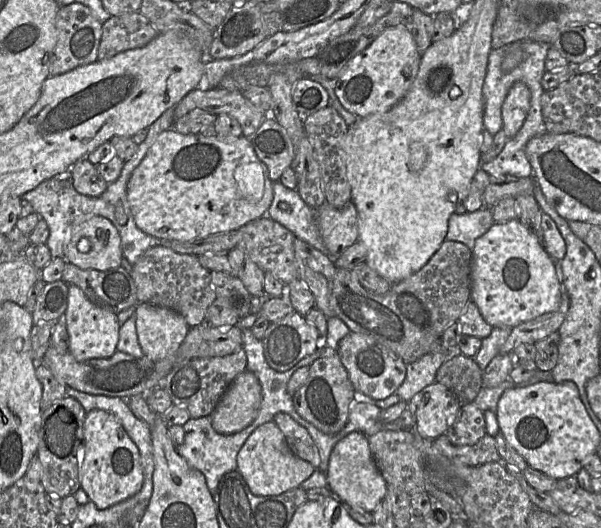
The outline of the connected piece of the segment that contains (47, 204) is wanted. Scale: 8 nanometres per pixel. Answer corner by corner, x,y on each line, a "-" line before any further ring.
174,108
166,110
147,129
146,139
138,145
135,155
124,163
120,177
115,182
109,183
100,196
92,197
77,192
70,181
69,172
67,172
43,181
35,189
21,197
21,199
27,200
32,205
34,212
39,214
47,223
49,237
46,245
52,258
64,258
65,247
71,238
72,231
79,223
92,216
102,216
113,223
121,238
123,256
131,265
135,264
148,249
161,245
160,239
144,233
137,227
127,200
127,184
132,172
141,163
159,134
173,128
175,122
173,110

